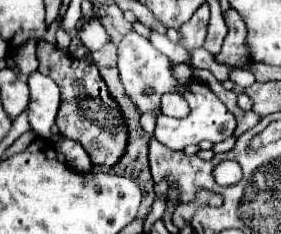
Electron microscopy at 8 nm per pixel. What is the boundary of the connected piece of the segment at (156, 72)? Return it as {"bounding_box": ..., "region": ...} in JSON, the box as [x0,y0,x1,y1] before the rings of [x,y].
{"bounding_box":[118,30,176,114],"region":[[[134,30],[128,32],[118,44],[118,70],[120,70],[120,80],[128,96],[134,100],[134,104],[138,106],[142,114],[152,108],[157,108],[160,105],[162,94],[172,90],[172,86],[176,84],[172,76],[172,62]]]}

